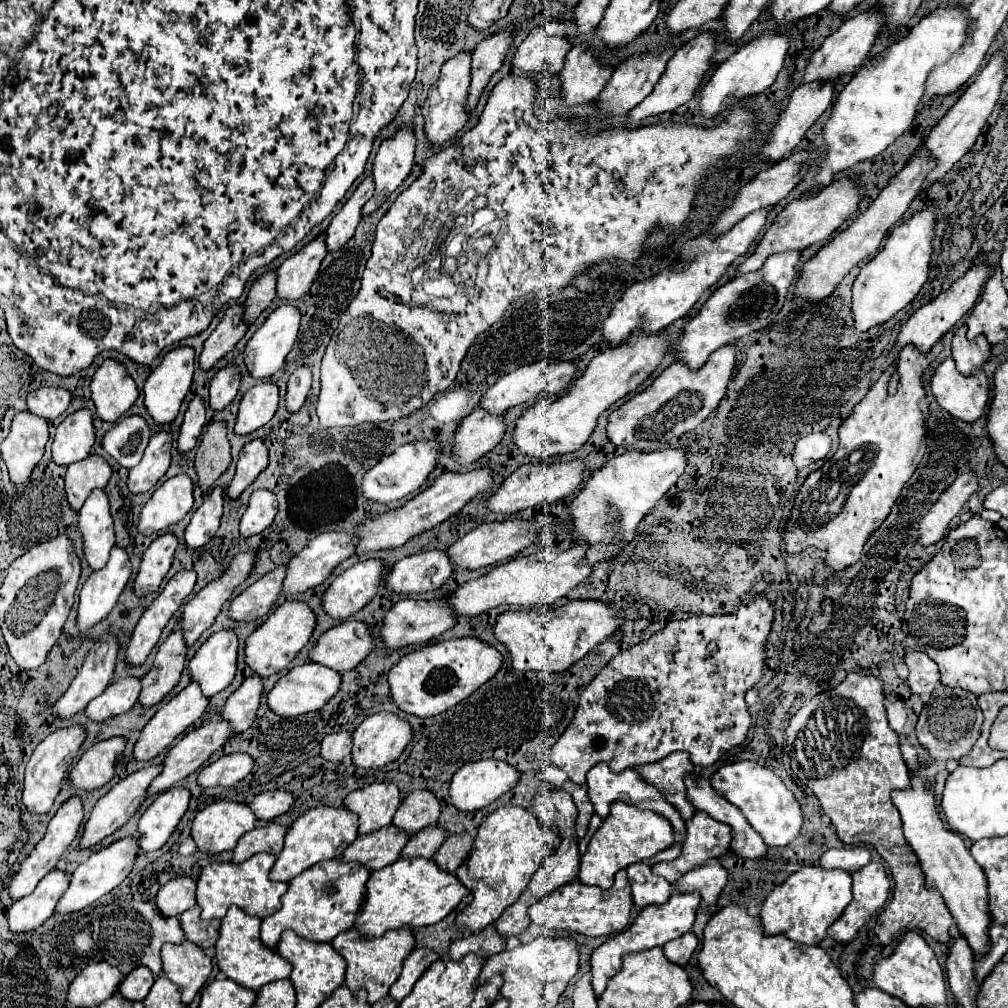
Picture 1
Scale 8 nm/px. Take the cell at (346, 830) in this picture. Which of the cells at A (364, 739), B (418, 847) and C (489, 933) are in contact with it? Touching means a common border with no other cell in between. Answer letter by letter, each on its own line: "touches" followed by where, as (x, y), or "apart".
A: apart
B: apart
C: apart

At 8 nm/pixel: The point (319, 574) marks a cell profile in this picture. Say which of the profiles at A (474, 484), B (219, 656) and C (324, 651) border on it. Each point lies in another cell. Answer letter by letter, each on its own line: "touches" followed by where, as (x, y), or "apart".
A: touches (357, 543)
B: apart
C: apart

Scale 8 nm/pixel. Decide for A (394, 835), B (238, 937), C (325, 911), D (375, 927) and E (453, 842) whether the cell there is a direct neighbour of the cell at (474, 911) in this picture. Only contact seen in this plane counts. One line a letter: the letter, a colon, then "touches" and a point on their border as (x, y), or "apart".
A: apart
B: apart
C: apart
D: touches (462, 883)
E: touches (467, 855)

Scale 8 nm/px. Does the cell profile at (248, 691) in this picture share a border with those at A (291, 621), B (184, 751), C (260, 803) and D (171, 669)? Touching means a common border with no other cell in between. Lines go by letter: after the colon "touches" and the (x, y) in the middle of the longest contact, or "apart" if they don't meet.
A: touches (259, 675)
B: touches (230, 724)
C: apart
D: apart

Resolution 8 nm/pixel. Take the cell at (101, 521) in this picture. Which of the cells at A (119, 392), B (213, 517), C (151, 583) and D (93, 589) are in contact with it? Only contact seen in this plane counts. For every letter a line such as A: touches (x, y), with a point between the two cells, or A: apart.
A: apart
B: apart
C: apart
D: touches (107, 559)

